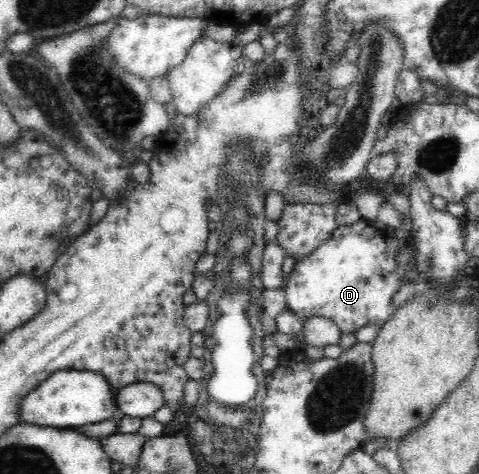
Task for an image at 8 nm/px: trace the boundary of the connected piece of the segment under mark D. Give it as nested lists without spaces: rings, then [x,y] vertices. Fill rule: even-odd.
[[[363,218],[353,224],[340,226],[309,256],[294,264],[285,287],[287,308],[301,319],[309,319],[309,316],[328,318],[341,332],[354,333],[369,324],[382,326],[396,310],[393,296],[403,286],[405,277],[409,275],[409,267],[395,260],[403,246],[402,241],[396,236],[393,227],[365,221]]]

